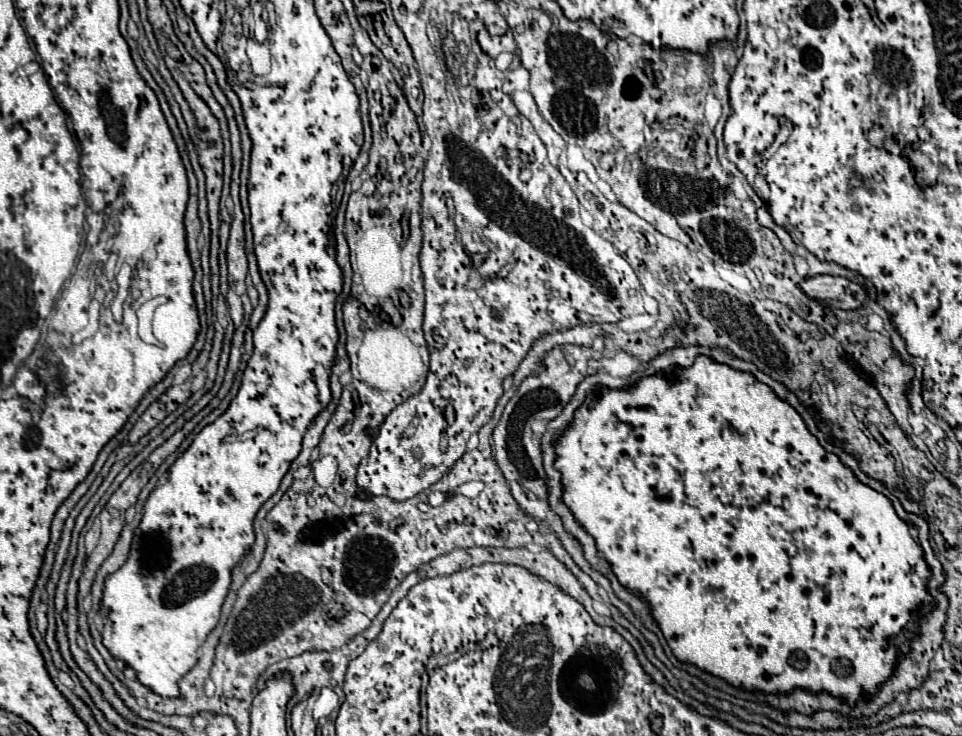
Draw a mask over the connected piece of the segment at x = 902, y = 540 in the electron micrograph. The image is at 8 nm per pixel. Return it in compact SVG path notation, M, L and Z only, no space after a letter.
M698 357L696 363L690 369L682 369L678 377L678 383L664 381L662 375L644 377L636 387L606 391L584 401L570 429L564 431L562 441L556 445L560 457L556 467L562 471L564 503L596 539L600 555L610 561L620 583L650 601L652 613L680 661L694 663L712 675L722 675L722 679L730 679L730 683L742 683L742 687L758 687L762 691L806 687L812 693L830 691L830 695L842 695L848 703L854 703L864 691L874 693L880 683L894 673L898 657L910 651L908 643L918 629L916 623L910 623L910 615L920 617L932 609L932 599L926 591L930 569L922 559L922 547L912 537L912 527L896 515L884 495L858 483L854 473L846 469L836 455L826 453L816 437L810 435L802 417L750 373L718 365L708 357Z

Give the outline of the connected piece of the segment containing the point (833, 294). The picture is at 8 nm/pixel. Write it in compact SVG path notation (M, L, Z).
M816 275L800 281L800 289L830 309L858 309L864 305L864 289L844 277Z

